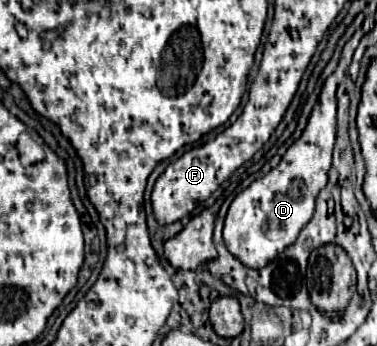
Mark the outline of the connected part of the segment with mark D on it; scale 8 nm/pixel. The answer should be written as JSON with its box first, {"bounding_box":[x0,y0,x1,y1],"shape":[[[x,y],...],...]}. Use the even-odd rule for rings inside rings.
{"bounding_box":[223,31,360,269],"shape":[[[357,31],[343,47],[341,61],[333,75],[327,77],[303,135],[287,149],[281,163],[265,177],[253,181],[247,189],[243,189],[233,199],[227,211],[223,227],[225,247],[237,261],[241,261],[249,269],[263,269],[265,265],[275,261],[285,247],[295,243],[301,229],[311,221],[315,213],[315,199],[319,191],[327,185],[327,171],[331,167],[331,151],[334,149],[337,133],[335,91],[349,69],[353,51],[357,49],[360,39],[360,33]]]}

